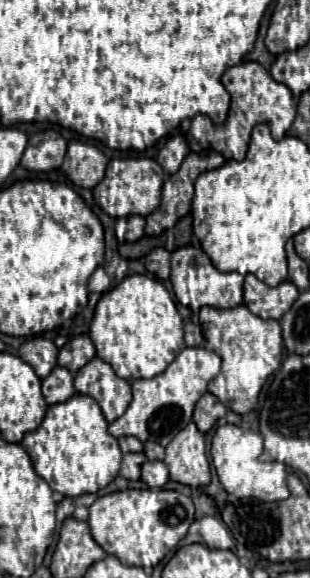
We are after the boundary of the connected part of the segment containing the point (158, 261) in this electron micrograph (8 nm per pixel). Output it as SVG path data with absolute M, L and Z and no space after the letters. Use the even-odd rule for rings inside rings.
M154 248L144 256L144 264L148 272L166 280L170 276L170 252L166 248Z

